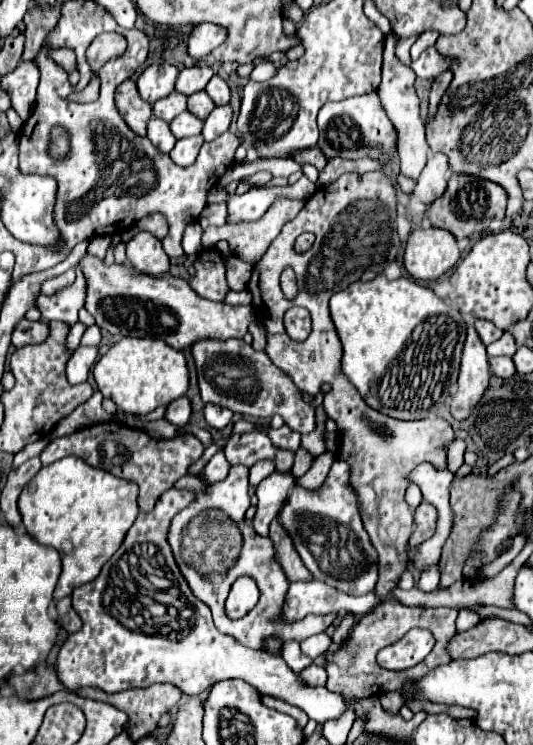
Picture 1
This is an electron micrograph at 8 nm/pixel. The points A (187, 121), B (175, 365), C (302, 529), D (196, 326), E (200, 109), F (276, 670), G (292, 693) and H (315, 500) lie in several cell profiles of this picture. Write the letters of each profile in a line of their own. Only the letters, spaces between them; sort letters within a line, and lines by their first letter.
A
B
C H
D
E
F G

